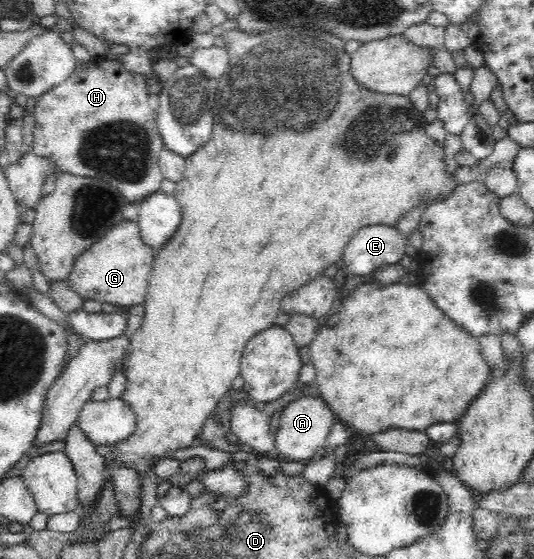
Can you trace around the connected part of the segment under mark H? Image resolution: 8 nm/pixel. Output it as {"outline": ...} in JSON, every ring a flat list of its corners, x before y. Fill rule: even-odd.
{"outline":[[114,56,77,62,66,81,37,98,33,116,32,152,38,157,51,159,57,171,106,180,122,193,128,203,139,204,150,194,160,191,163,175,158,159,164,144,156,127,155,105,149,99,146,76,128,72]]}

